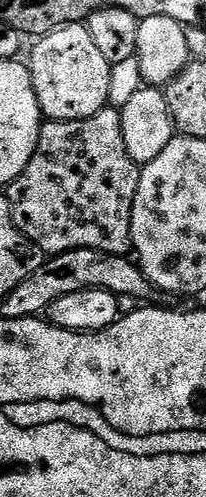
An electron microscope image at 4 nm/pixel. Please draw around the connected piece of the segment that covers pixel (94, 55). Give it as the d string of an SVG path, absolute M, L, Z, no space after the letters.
M85 24L62 25L37 38L30 49L28 68L43 118L52 121L79 121L96 115L109 106L111 65L96 47Z

